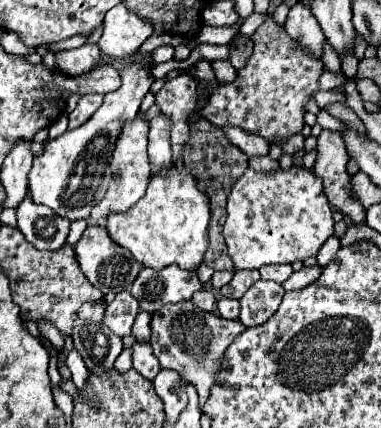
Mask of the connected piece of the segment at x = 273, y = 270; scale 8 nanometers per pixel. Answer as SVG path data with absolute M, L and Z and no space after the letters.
M263 265L259 269L261 279L271 279L275 283L283 283L285 279L289 279L289 275L293 273L291 265Z

